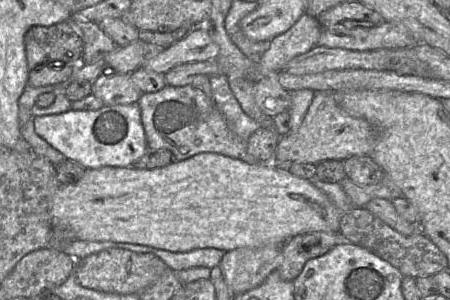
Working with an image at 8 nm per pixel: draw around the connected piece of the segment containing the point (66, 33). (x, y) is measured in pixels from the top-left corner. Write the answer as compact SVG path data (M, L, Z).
M70 21L50 26L36 25L24 36L24 48L29 71L56 63L81 62L83 40Z

